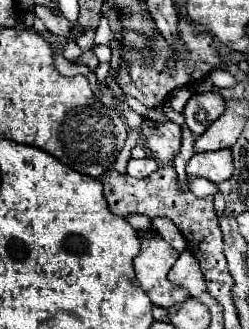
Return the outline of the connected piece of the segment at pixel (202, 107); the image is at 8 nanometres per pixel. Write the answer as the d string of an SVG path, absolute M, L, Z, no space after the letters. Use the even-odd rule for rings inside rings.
M206 92L206 94L194 94L186 108L184 108L184 118L186 126L196 134L204 134L208 126L226 110L226 102L218 92Z

